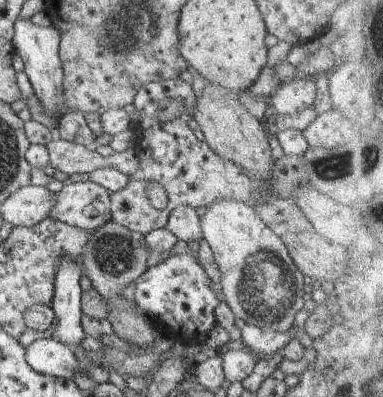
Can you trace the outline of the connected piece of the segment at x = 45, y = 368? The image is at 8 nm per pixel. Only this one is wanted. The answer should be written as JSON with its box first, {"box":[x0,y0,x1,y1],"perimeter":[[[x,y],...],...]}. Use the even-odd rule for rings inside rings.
{"box":[25,339,82,381],"perimeter":[[[40,339],[25,348],[25,361],[37,373],[74,381],[82,371],[74,349],[60,341]]]}

